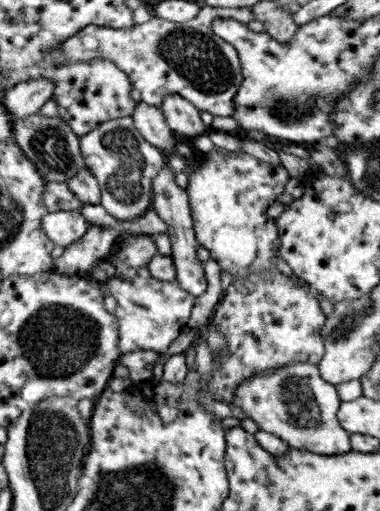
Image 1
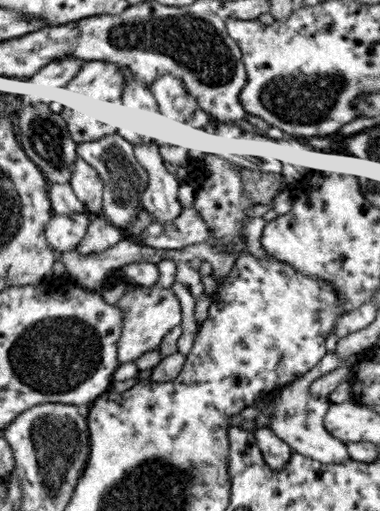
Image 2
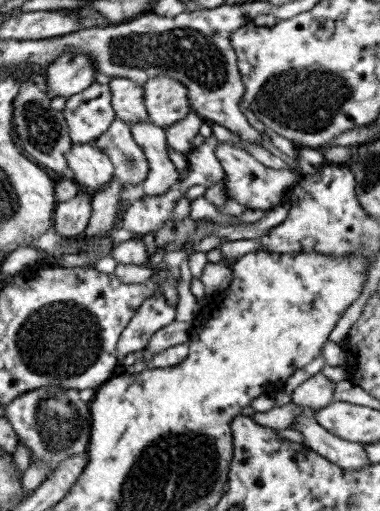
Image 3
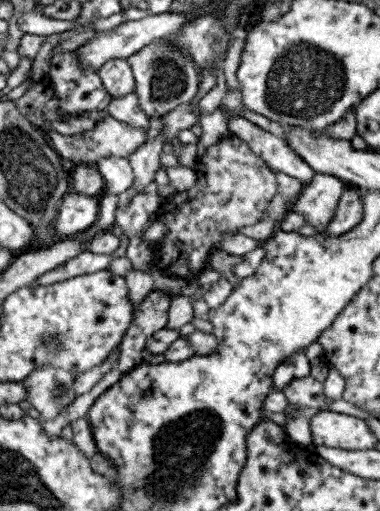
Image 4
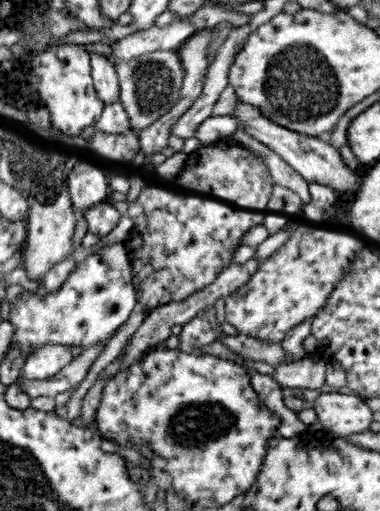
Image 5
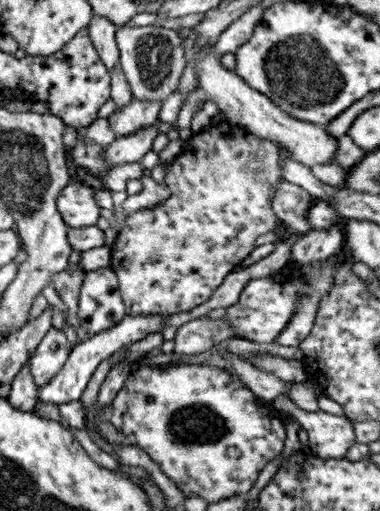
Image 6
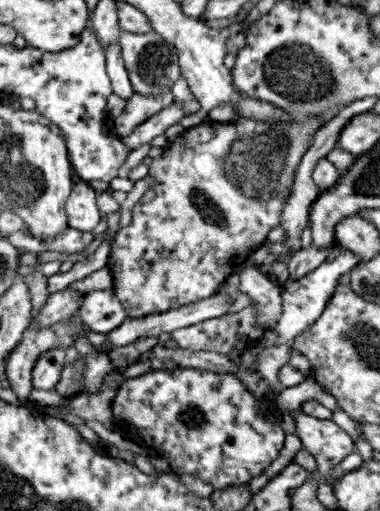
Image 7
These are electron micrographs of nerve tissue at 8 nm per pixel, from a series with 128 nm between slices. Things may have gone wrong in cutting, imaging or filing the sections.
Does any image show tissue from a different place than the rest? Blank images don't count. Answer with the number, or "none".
none

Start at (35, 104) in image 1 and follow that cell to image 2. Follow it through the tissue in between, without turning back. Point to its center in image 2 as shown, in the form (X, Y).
(54, 76)

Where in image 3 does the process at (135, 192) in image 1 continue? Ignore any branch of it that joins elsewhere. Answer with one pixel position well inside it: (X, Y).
(130, 166)

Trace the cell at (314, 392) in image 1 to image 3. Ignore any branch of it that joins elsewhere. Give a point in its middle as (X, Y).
(349, 457)

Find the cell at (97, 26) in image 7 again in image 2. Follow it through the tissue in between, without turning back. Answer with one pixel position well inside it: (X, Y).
(135, 101)

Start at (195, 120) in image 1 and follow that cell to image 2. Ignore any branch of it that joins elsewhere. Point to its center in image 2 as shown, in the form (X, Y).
(174, 104)

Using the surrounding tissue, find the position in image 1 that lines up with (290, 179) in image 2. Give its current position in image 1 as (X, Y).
(289, 174)

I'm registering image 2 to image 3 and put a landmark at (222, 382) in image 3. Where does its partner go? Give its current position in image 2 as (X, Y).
(222, 387)

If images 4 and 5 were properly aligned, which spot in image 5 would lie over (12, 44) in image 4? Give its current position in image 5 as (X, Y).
(8, 47)

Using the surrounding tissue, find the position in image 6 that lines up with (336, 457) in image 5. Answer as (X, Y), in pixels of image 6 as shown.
(328, 472)

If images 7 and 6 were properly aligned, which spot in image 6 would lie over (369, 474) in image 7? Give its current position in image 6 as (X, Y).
(365, 471)

